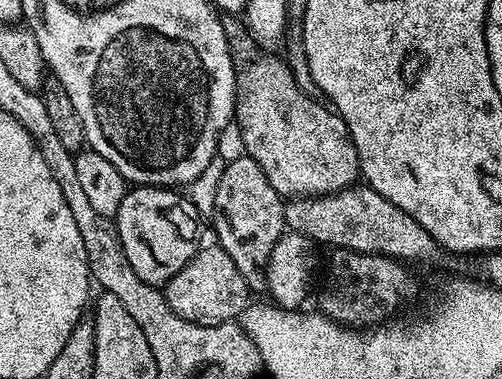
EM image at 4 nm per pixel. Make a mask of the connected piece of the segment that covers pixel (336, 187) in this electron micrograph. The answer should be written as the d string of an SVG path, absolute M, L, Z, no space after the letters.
M225 19L224 32L228 36L228 49L232 51L232 62L237 67L234 124L235 127L240 127L240 140L244 143L243 151L254 162L258 162L258 166L262 166L262 174L266 174L270 186L274 186L274 190L282 198L329 196L341 192L343 188L353 187L361 179L360 163L358 150L350 138L346 122L342 122L342 118L319 99L311 100L300 89L301 81L290 64L288 68L287 62L279 60L276 54L261 50L239 19Z

